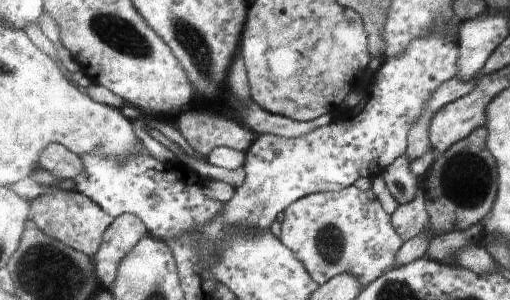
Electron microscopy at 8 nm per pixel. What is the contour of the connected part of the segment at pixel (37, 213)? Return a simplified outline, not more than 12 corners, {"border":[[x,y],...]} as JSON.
{"border":[[71,186],[35,202],[42,232],[94,257],[114,222]]}

